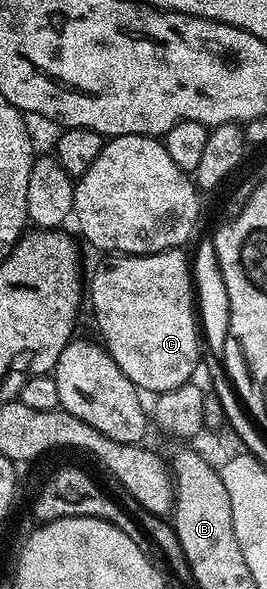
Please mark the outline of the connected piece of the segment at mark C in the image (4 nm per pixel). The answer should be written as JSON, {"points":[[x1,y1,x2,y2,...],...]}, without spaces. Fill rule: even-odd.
{"points":[[165,249,163,253,149,253,143,257,114,255,106,259,88,281,88,305,94,308,94,321,102,332,101,344,106,346,120,371,124,371,139,390,150,395,167,393,187,384,198,365,200,321,196,316,192,265,184,254,182,249]]}

